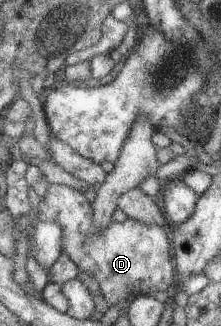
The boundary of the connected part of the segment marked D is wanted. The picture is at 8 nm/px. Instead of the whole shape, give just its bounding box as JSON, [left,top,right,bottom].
[38,184,175,306]

